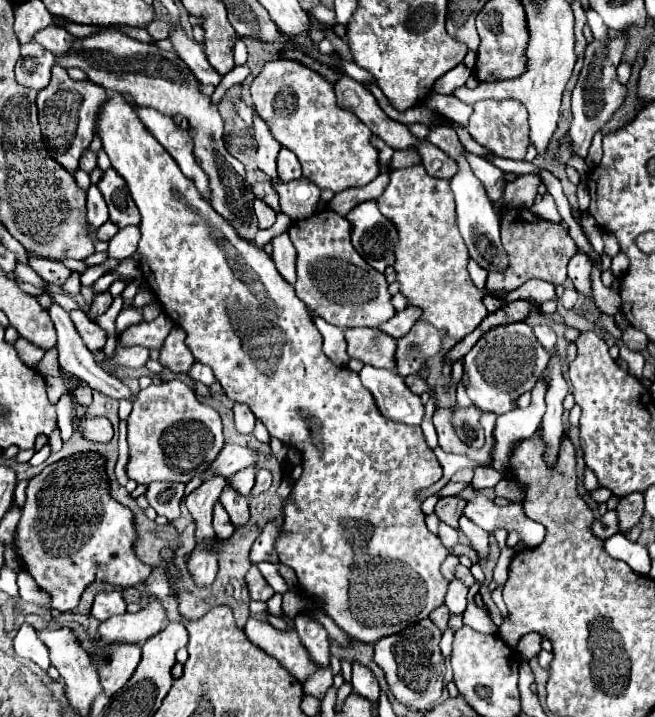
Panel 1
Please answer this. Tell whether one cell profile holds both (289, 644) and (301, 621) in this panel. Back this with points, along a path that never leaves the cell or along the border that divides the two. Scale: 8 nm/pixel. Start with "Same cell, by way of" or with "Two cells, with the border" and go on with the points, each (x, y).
Two cells, with the border (293, 629), (298, 633), (304, 650), (307, 650), (308, 660), (316, 666), (316, 670)

